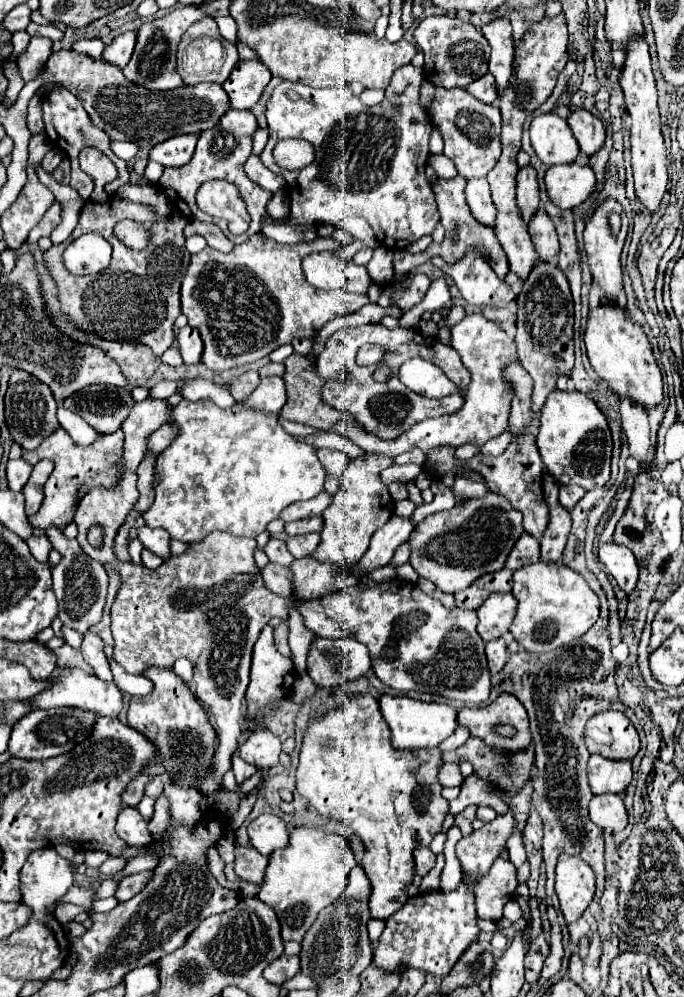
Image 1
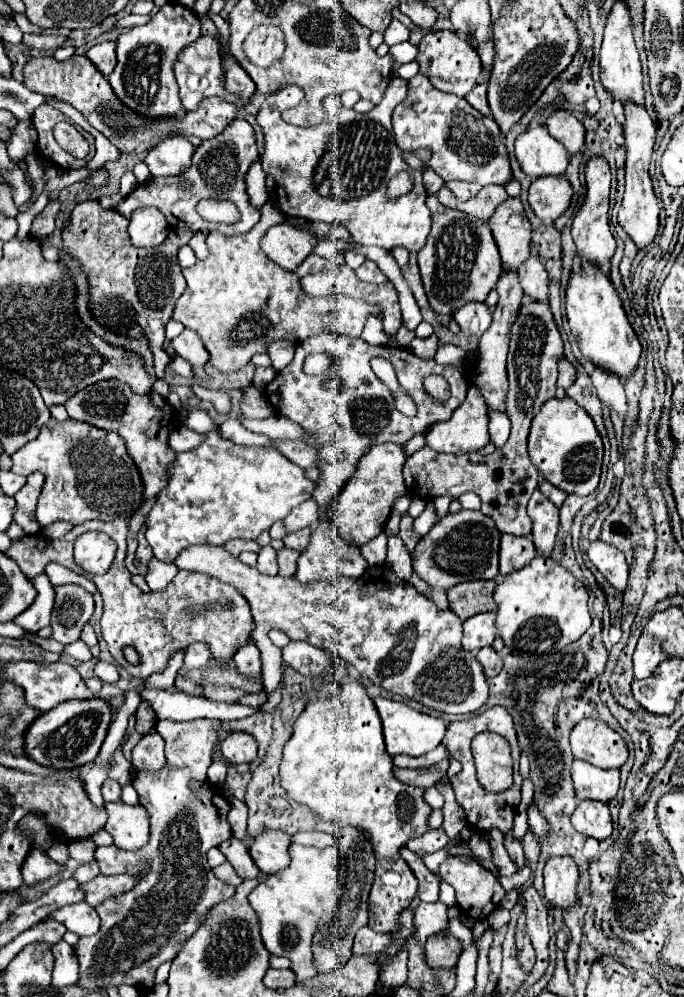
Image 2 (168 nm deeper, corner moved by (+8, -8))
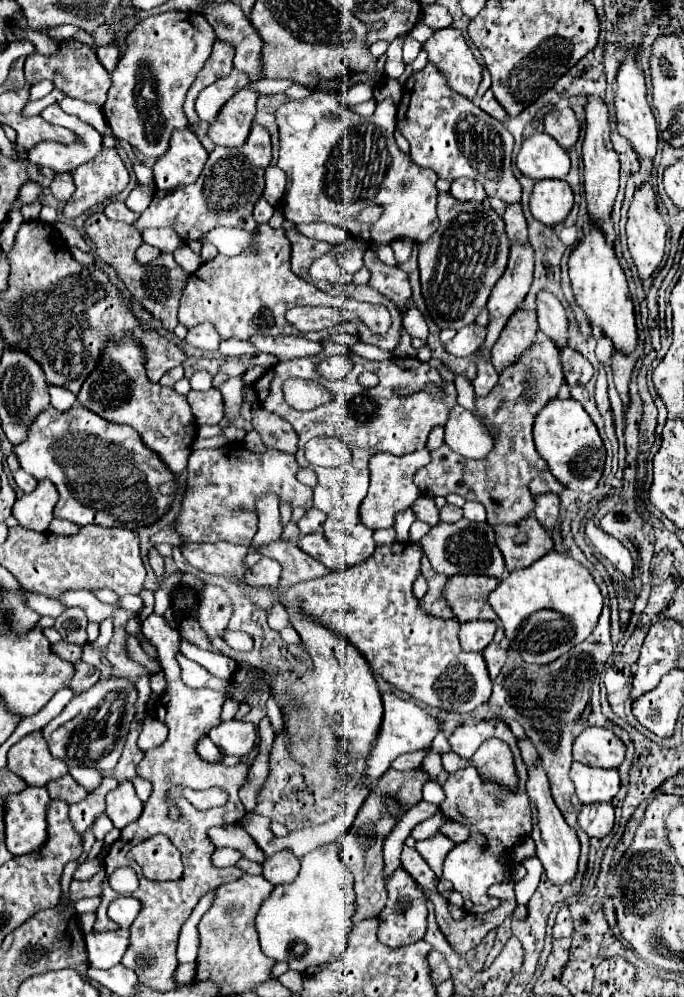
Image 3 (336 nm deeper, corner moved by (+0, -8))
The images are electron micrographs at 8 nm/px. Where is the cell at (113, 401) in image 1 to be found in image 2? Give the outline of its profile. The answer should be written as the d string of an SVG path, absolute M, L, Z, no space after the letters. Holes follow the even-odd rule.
M102 380L76 392L76 396L72 396L64 406L68 416L74 420L88 422L102 430L118 432L126 440L128 454L134 458L140 470L144 482L144 498L148 500L158 496L158 492L168 484L168 468L176 458L176 452L168 444L168 436L180 426L180 412L174 410L164 396L156 394L154 390L138 396L126 382Z

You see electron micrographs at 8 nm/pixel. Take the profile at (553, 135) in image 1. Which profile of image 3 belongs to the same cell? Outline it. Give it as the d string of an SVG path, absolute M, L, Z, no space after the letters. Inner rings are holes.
M542 132L524 140L516 156L516 166L534 180L564 178L570 172L570 158L550 134Z

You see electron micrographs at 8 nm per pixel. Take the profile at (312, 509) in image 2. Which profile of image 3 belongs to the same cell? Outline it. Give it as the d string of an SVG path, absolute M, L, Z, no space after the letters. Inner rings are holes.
M310 508L310 510L306 510L306 514L300 518L298 528L300 528L302 534L312 534L312 532L318 532L318 530L322 528L324 520L326 520L326 514L324 514L324 512L320 512L318 508Z

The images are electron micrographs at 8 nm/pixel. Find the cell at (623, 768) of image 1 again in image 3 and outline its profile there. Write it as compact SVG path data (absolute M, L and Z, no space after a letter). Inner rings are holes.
M572 762L570 778L576 784L576 794L582 804L588 802L612 802L620 790L618 770L594 768L586 764Z

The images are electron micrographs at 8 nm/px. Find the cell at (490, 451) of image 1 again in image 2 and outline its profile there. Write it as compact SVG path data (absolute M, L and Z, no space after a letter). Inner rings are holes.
M490 408L490 438L496 446L502 446L506 440L508 440L508 434L510 434L510 420L504 412L498 412L498 410L492 410Z

